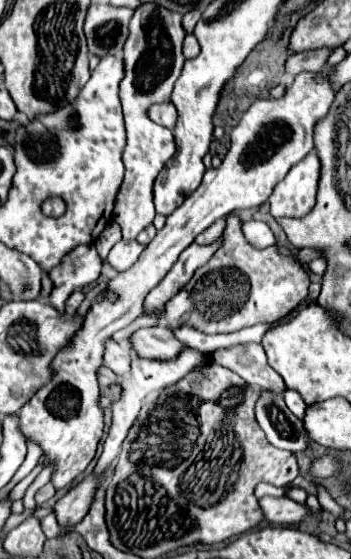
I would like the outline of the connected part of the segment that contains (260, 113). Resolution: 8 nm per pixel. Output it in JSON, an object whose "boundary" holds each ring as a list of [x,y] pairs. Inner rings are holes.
{"boundary":[[[324,70],[324,72],[318,72],[318,74],[310,74],[310,72],[302,72],[302,74],[298,74],[296,78],[294,78],[294,82],[292,82],[292,86],[288,86],[286,88],[286,94],[284,94],[284,98],[280,98],[280,100],[256,100],[252,106],[250,106],[250,110],[242,116],[242,120],[240,120],[240,124],[232,130],[232,134],[230,134],[230,138],[232,138],[232,144],[230,144],[230,150],[228,150],[228,154],[226,154],[226,158],[222,160],[222,164],[218,166],[218,168],[214,168],[214,170],[206,170],[206,174],[204,174],[204,180],[202,180],[202,184],[194,190],[194,194],[190,194],[186,200],[184,200],[184,204],[182,204],[182,208],[178,208],[178,210],[174,210],[170,216],[168,216],[168,220],[166,220],[166,224],[164,224],[164,228],[162,230],[158,230],[156,232],[156,236],[154,236],[154,240],[144,248],[144,252],[140,254],[140,258],[134,262],[134,266],[130,266],[128,270],[124,270],[124,272],[118,272],[112,280],[108,280],[108,284],[106,284],[106,292],[110,292],[110,294],[114,294],[116,296],[116,300],[114,302],[110,302],[110,300],[98,300],[98,302],[94,302],[92,304],[92,308],[88,310],[88,314],[84,316],[84,322],[82,322],[82,326],[80,326],[80,330],[72,336],[72,340],[68,342],[68,346],[66,348],[62,348],[62,352],[58,352],[56,354],[56,358],[54,358],[54,364],[52,364],[52,378],[50,378],[50,382],[48,384],[44,384],[24,406],[22,406],[22,410],[20,410],[20,420],[22,420],[22,434],[26,436],[26,438],[32,438],[32,440],[36,440],[40,446],[42,446],[42,450],[44,450],[44,456],[46,456],[46,464],[54,464],[56,466],[56,472],[54,472],[54,476],[52,476],[52,482],[54,482],[54,486],[56,488],[64,488],[64,486],[68,486],[78,474],[82,474],[84,470],[86,470],[86,466],[92,462],[92,458],[94,458],[94,454],[96,454],[96,446],[98,446],[98,442],[100,442],[100,438],[102,438],[102,430],[104,430],[104,410],[100,408],[100,386],[98,386],[98,368],[102,366],[102,356],[104,356],[104,344],[106,344],[106,340],[114,334],[114,332],[118,332],[120,328],[124,328],[124,326],[128,326],[130,322],[134,322],[140,314],[142,314],[142,304],[144,304],[144,298],[146,298],[146,294],[150,292],[150,288],[154,288],[168,272],[170,272],[170,268],[174,266],[174,260],[178,260],[178,256],[180,256],[180,252],[182,252],[182,248],[186,248],[186,244],[190,244],[190,242],[194,242],[194,238],[202,232],[202,230],[206,230],[214,220],[218,220],[218,218],[222,218],[222,216],[226,216],[228,212],[234,212],[234,210],[246,210],[246,208],[260,208],[266,200],[268,200],[268,196],[272,194],[272,190],[274,190],[274,186],[288,174],[288,170],[296,164],[296,162],[300,162],[312,148],[314,148],[314,126],[316,126],[316,122],[318,120],[322,120],[328,112],[330,112],[330,106],[332,106],[332,100],[334,100],[334,90],[332,90],[332,86],[330,86],[330,82],[328,80],[324,80],[324,74],[326,74],[328,70]]]}

